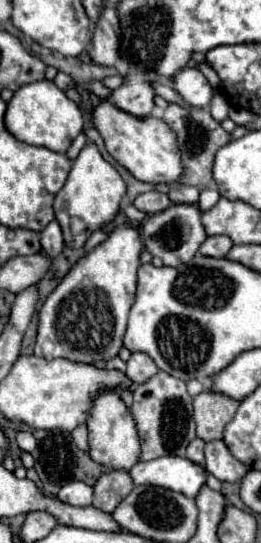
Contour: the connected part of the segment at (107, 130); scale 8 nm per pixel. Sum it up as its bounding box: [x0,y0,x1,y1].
[92,100,182,184]

